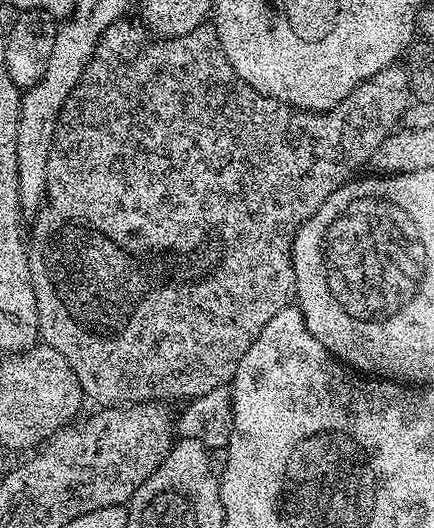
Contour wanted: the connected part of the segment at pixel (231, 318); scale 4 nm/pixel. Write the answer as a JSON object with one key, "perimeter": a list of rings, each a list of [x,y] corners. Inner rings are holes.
{"perimeter":[[[126,16],[115,20],[115,24],[111,24],[111,28],[107,28],[107,32],[103,32],[103,36],[83,72],[83,76],[76,88],[69,94],[69,97],[65,99],[61,115],[57,121],[57,131],[51,148],[51,156],[47,160],[45,204],[35,215],[37,223],[33,226],[33,239],[28,239],[27,242],[31,284],[35,292],[35,304],[37,305],[37,315],[39,316],[40,341],[46,346],[55,348],[55,352],[59,352],[59,356],[63,356],[67,360],[67,364],[71,364],[71,368],[81,385],[82,395],[88,401],[90,398],[91,401],[98,402],[96,405],[101,408],[127,406],[134,402],[156,402],[158,404],[178,402],[178,404],[184,404],[191,401],[192,398],[207,396],[207,392],[211,392],[214,388],[229,386],[239,368],[239,360],[243,360],[247,348],[251,348],[251,344],[255,344],[259,332],[263,332],[263,328],[267,328],[267,323],[278,312],[283,312],[283,308],[287,308],[294,301],[297,289],[295,288],[295,272],[293,271],[293,238],[297,234],[297,227],[303,225],[317,211],[319,204],[323,204],[323,200],[327,200],[327,196],[331,196],[331,192],[335,192],[340,186],[350,181],[358,173],[356,170],[360,166],[368,167],[370,165],[373,153],[379,148],[379,144],[383,144],[383,140],[391,137],[398,127],[402,125],[405,109],[411,101],[408,69],[404,65],[394,64],[384,66],[379,72],[370,74],[367,80],[363,80],[363,84],[359,84],[359,88],[355,88],[343,101],[335,104],[335,108],[323,111],[297,110],[293,106],[288,106],[286,102],[281,102],[278,98],[269,98],[266,94],[259,93],[258,90],[248,86],[237,75],[235,68],[231,68],[231,64],[219,44],[216,26],[206,24],[195,28],[195,32],[187,32],[187,36],[161,38],[158,40],[150,31],[145,29],[140,21],[134,20],[132,22],[131,19],[132,17]]]}

